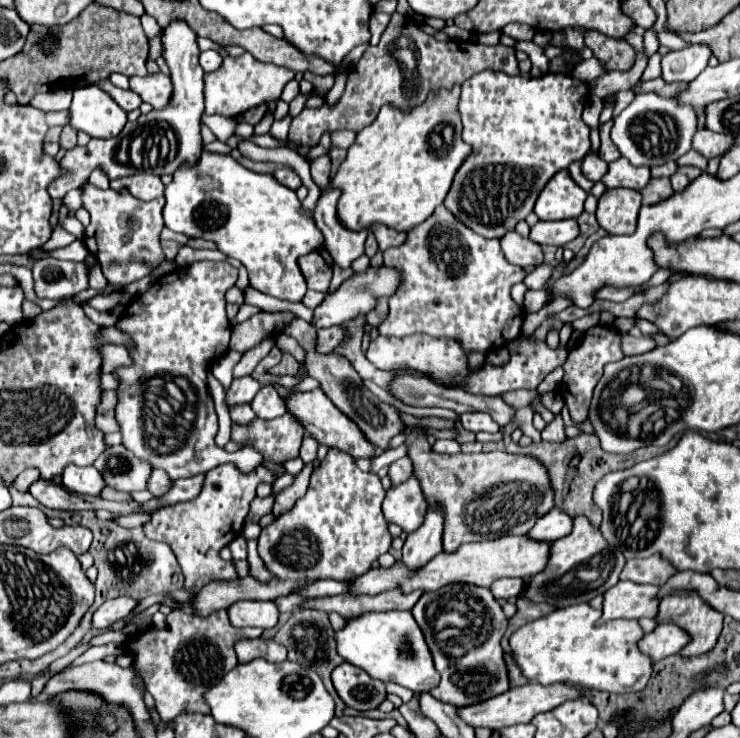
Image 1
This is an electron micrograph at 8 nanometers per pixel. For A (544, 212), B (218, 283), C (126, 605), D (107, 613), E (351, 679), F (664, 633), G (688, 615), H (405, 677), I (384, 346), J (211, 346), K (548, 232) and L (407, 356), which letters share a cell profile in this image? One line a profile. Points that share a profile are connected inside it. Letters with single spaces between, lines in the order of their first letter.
A
B J
C D
E
F
G
H
I L
K

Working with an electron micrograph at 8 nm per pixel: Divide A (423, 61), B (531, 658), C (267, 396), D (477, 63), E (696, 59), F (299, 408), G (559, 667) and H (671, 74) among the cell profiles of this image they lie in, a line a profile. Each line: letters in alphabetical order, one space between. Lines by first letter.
A D
B G
C
E H
F

